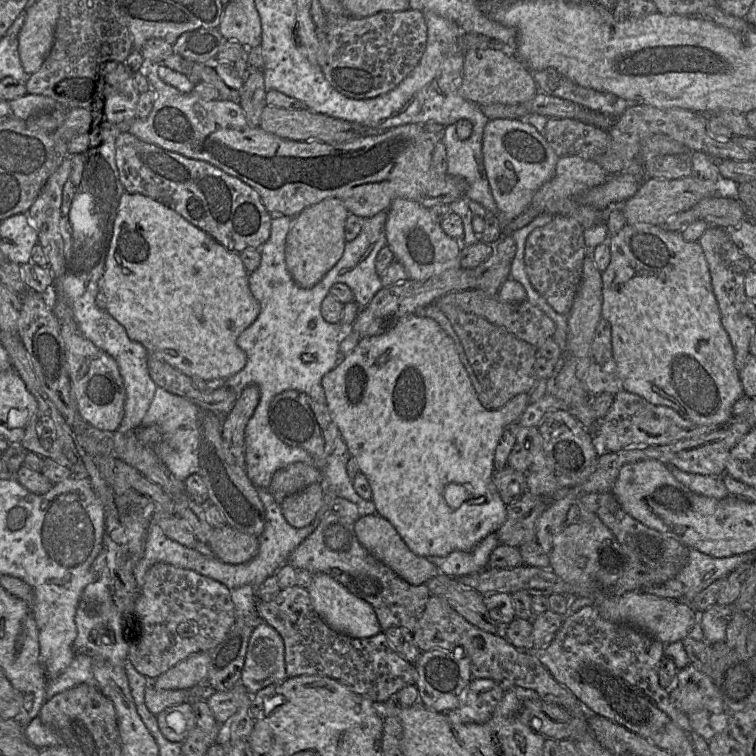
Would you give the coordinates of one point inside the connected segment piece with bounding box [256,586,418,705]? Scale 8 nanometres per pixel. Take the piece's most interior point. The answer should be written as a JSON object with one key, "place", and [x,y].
{"place":[370,667]}

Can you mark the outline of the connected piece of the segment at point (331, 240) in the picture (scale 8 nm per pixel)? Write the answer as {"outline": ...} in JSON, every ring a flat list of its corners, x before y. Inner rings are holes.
{"outline":[[329,198,305,208,293,218,286,237,285,263,299,287,314,287,341,258,346,244,344,227,349,214,340,199]]}

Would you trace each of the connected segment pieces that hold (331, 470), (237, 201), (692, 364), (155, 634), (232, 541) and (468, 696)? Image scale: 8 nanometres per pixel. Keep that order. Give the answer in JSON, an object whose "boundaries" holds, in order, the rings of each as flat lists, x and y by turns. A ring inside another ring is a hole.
{"boundaries":[[[338,428,337,431,338,436,323,469,324,483,327,488,335,492,337,497,342,497,355,503,360,517,376,514,377,511,373,501,362,498,353,487,353,481,346,469,347,462,351,457]],[[128,131,121,132,115,145,116,165,126,192,142,194,163,203,233,252,260,249,269,239,273,217,264,207,258,192,242,180,206,161,188,158,177,152,144,142]],[[626,224,608,240,611,258,608,267,601,271,602,304,600,315,609,323,611,329,612,356,617,367,619,388,635,394,653,405,670,407,695,425,718,427,727,424,733,417,734,404,743,396,743,388,735,363,734,350,721,325,720,312,713,293,708,264,701,246,698,242,683,240,678,232,651,224]],[[167,563,152,565,145,574,144,583,134,606,134,648,129,647,128,660,149,682,166,673,179,662,198,652,211,652,227,636,236,622,235,607,230,590,222,583,193,570]],[[228,525,214,528,207,544,217,559,232,565,251,561,259,551,258,537,245,534]],[[473,678,454,711,461,722,484,724,491,719,503,695,504,690,494,680]]]}

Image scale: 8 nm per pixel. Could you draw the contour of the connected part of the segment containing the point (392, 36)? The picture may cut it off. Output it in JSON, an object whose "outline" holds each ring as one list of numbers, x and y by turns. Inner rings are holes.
{"outline":[[411,8,365,18,328,15,326,25,327,38,319,45,317,64,335,90,353,99,374,98,394,89,416,67,427,44,424,14]]}

